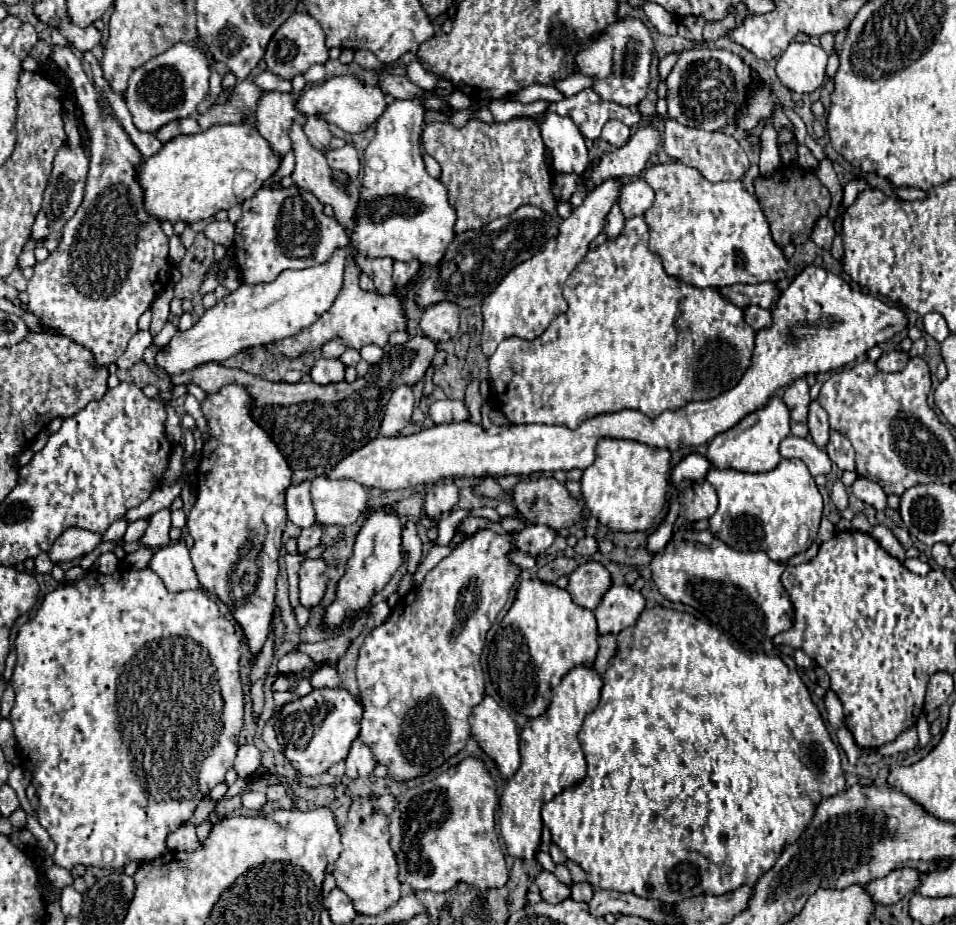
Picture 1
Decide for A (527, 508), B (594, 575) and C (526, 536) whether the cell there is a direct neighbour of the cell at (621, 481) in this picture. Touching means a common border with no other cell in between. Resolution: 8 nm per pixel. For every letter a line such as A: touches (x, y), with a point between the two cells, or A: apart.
A: touches (584, 504)
B: apart
C: apart

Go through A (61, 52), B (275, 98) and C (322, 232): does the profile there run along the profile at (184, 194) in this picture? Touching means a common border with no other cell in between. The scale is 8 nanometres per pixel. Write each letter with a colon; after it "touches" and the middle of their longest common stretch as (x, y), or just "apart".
A: touches (142, 194)
B: touches (266, 141)
C: touches (251, 196)

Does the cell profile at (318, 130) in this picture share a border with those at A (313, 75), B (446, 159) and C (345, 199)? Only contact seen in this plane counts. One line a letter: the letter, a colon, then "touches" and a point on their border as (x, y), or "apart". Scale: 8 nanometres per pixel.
A: apart
B: apart
C: touches (309, 140)

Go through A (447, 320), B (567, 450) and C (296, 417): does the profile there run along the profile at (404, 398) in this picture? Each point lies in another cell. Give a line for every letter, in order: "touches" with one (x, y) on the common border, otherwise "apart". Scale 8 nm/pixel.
A: apart
B: touches (388, 436)
C: touches (387, 402)

